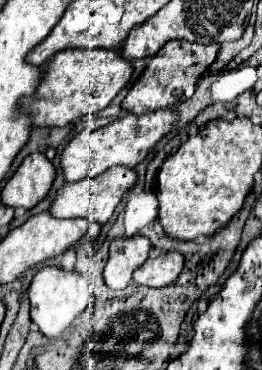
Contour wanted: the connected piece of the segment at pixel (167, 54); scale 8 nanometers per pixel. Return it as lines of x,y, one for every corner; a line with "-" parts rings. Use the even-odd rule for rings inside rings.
170,40
150,58
144,72
130,86
126,98
122,100
122,108
130,114
140,116
140,114
146,114
158,108
176,106
182,100
188,100
194,94
200,74
208,70
208,66
216,60
216,54
218,54
218,44
200,46
188,40

